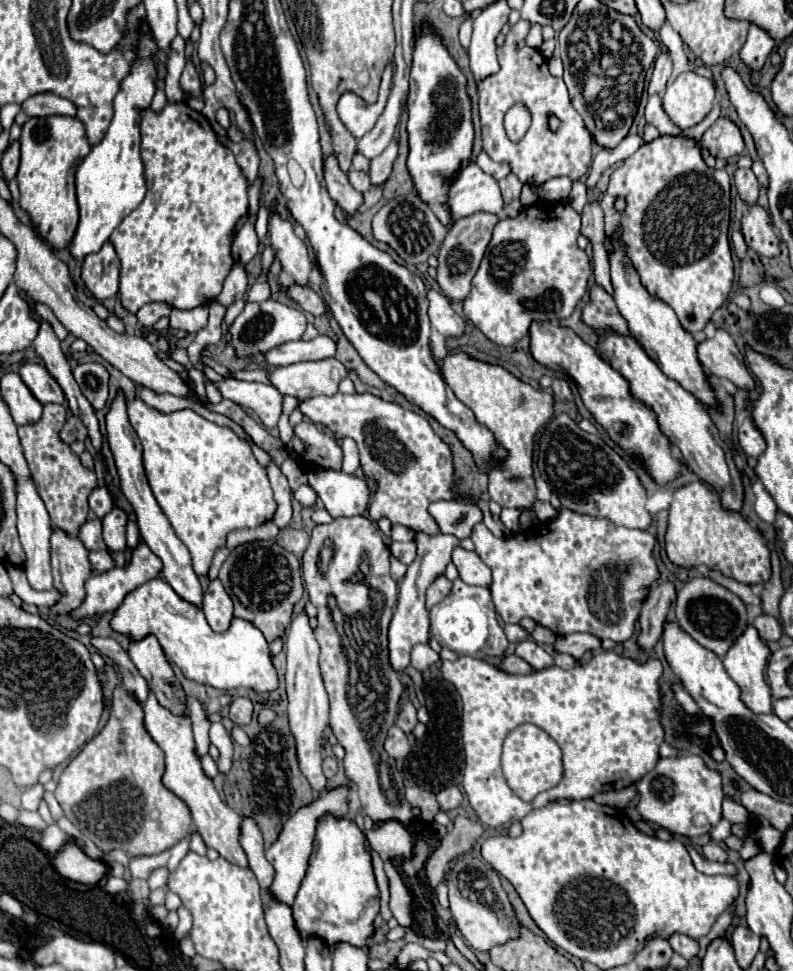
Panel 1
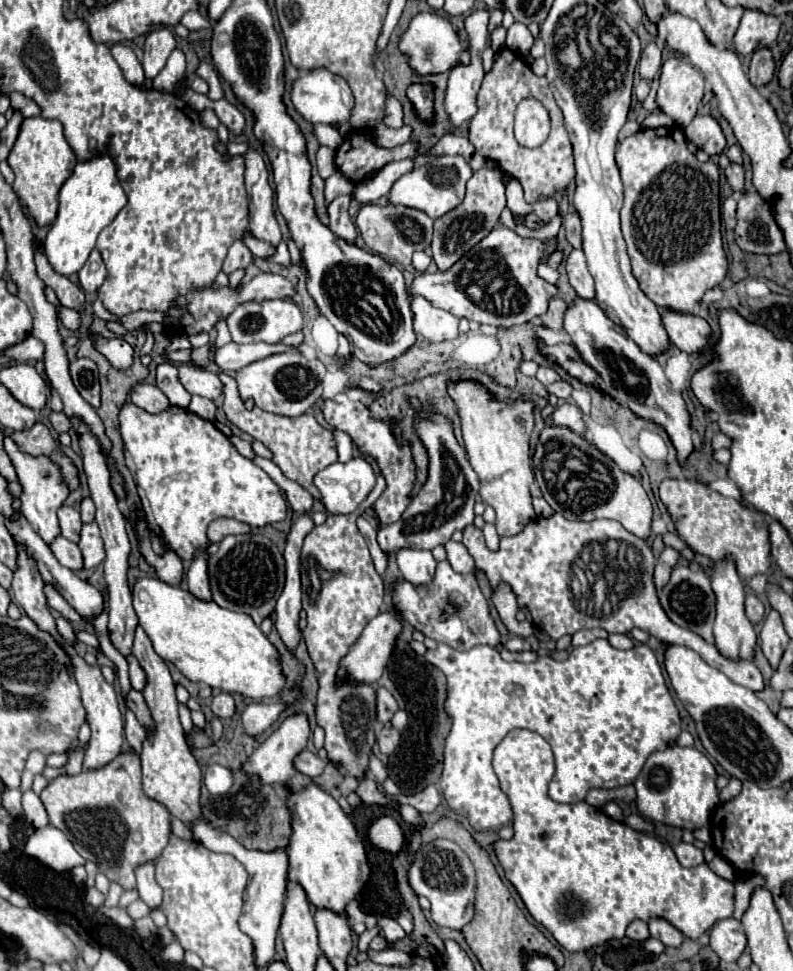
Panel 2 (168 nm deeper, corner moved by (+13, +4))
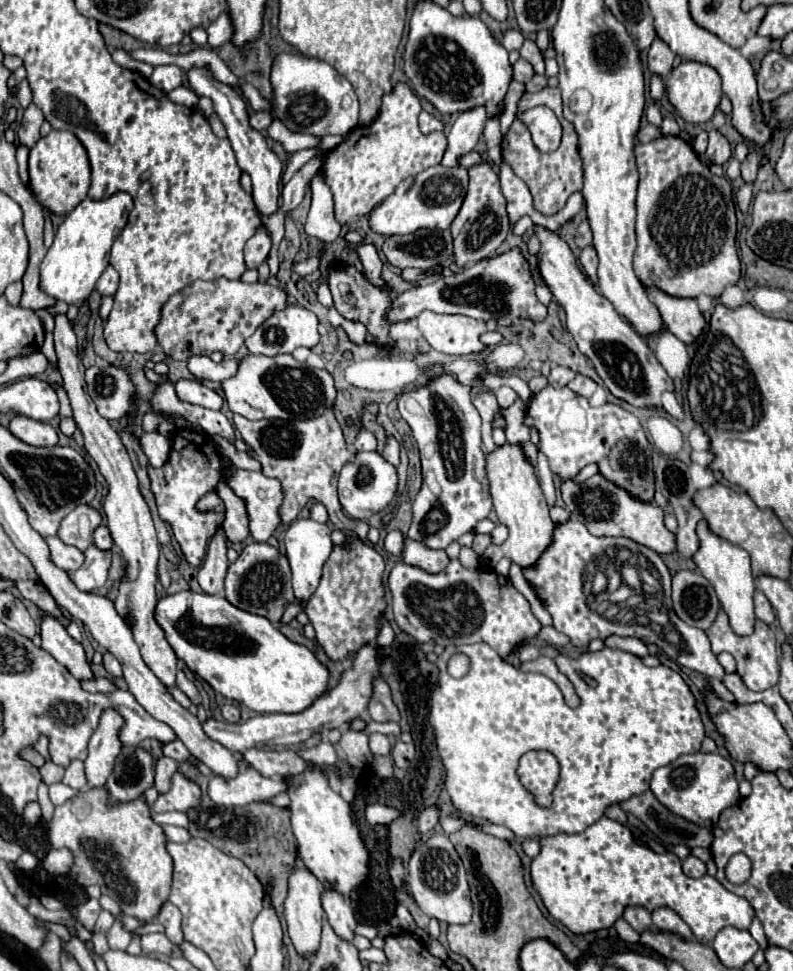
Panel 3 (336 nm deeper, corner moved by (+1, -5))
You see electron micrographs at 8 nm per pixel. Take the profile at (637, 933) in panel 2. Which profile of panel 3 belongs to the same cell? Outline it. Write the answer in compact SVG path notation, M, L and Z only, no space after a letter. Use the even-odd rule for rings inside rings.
M629 906L629 908L625 910L623 918L625 918L625 920L631 924L631 928L633 928L635 932L639 932L639 934L643 934L643 932L647 932L647 928L651 928L651 912L647 912L647 910L641 908L641 906L637 906L637 908Z

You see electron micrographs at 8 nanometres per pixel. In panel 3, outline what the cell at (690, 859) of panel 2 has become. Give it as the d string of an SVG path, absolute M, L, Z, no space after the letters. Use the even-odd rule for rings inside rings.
M687 856L687 858L683 860L683 872L685 872L687 876L691 876L691 878L701 878L701 876L707 872L707 868L705 868L705 862L701 862L699 858Z

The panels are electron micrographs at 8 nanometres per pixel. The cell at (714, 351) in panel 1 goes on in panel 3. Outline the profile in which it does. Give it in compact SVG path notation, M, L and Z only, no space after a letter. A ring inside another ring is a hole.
M651 288L649 292L651 302L657 306L657 310L663 316L665 328L675 334L681 342L693 344L707 326L703 314L697 308L697 300L693 298L673 298L665 292Z

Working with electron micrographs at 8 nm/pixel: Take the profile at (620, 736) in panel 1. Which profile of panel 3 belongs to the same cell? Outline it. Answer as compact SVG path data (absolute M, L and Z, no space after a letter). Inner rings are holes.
M473 644L473 646L447 646L445 652L439 656L437 660L437 666L441 670L441 676L439 676L439 688L435 690L433 694L433 704L431 704L431 714L429 714L429 720L431 720L431 726L435 730L435 740L437 740L437 750L439 750L439 756L445 764L445 772L447 772L447 778L445 778L445 790L449 792L451 796L451 802L453 806L457 808L459 814L465 814L465 816L471 816L471 818L477 818L477 820L489 820L493 824L501 824L505 828L509 828L515 836L519 838L539 838L539 836L551 836L551 834L557 834L557 832L567 832L567 834L575 834L575 832L583 832L587 826L591 826L593 822L597 822L601 818L601 814L605 812L607 806L611 804L619 804L635 794L643 794L645 790L649 790L649 782L651 782L651 776L653 772L659 768L659 766L667 766L671 764L673 760L677 760L679 756L683 754L693 754L693 752L699 752L701 748L701 740L705 736L705 730L703 730L703 722L701 722L701 716L695 708L695 698L689 690L689 686L685 684L685 680L671 668L659 664L655 668L649 668L641 662L639 656L633 656L625 650L613 650L613 648L603 648L599 652L583 652L577 660L569 660L565 656L557 656L557 668L571 680L571 684L575 686L575 692L579 696L579 706L577 708L569 708L565 702L563 702L563 694L561 690L557 688L557 684L543 676L543 674L531 674L531 672L521 672L519 668L507 664L505 660L501 660L501 656L489 648L487 644ZM451 654L465 654L469 658L469 672L463 676L463 678L453 678L449 672L447 672L447 662L451 658ZM527 750L551 750L559 764L561 764L561 780L553 792L553 806L551 808L539 808L535 802L533 802L533 796L521 786L519 778L517 778L517 762L519 758L527 752Z

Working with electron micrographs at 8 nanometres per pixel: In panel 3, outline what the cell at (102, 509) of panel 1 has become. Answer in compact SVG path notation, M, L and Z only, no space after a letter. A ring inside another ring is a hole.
M99 526L95 532L93 532L93 538L95 538L95 546L101 548L101 550L107 550L113 546L113 540L111 540L111 532L107 526Z

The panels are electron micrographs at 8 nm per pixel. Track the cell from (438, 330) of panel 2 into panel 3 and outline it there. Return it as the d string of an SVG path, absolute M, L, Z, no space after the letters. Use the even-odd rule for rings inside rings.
M435 312L419 314L419 330L423 338L431 344L431 348L445 354L477 354L485 346L479 342L479 334L485 332L485 324L481 320L473 320L467 316L447 316Z

